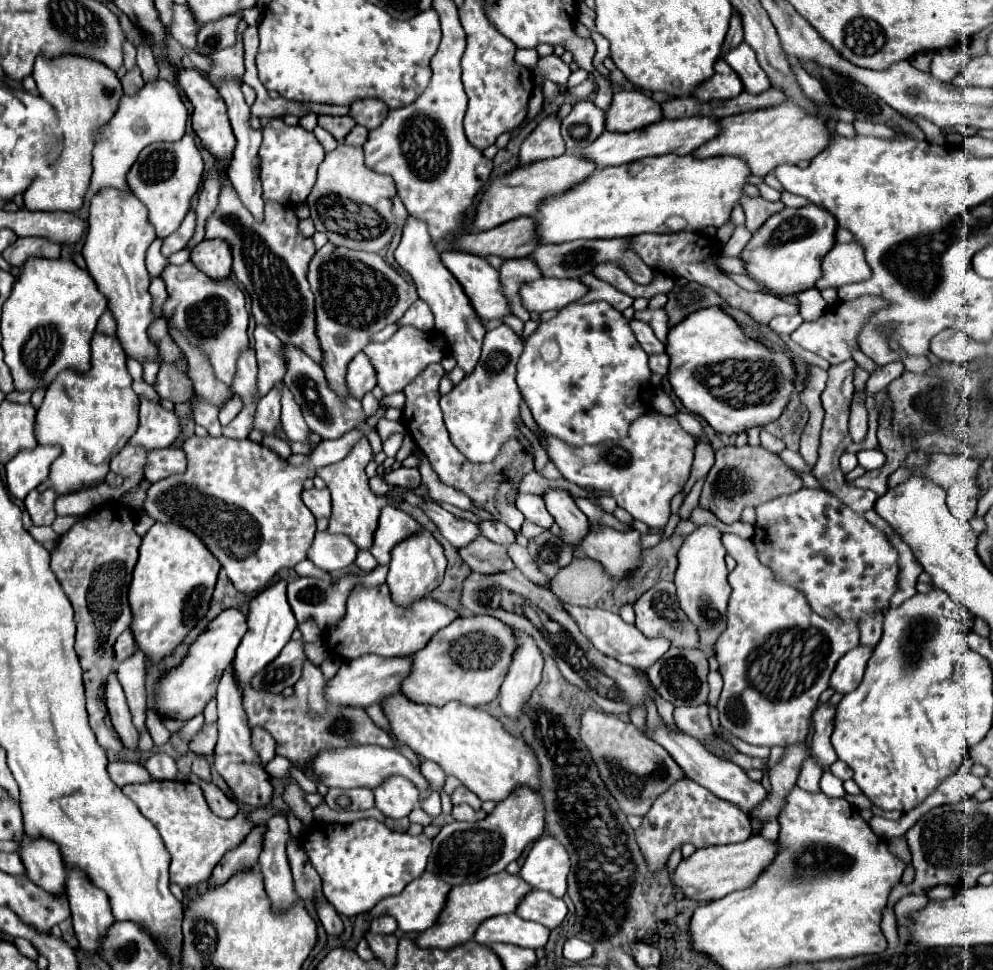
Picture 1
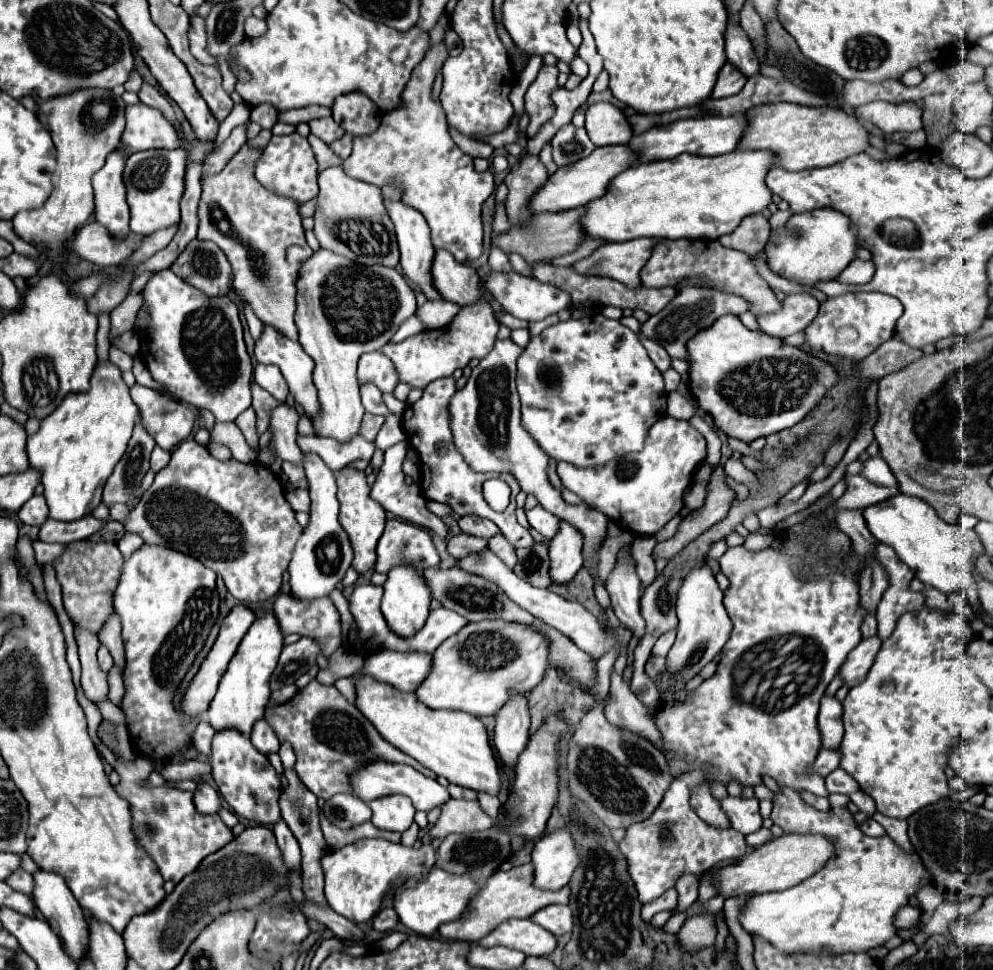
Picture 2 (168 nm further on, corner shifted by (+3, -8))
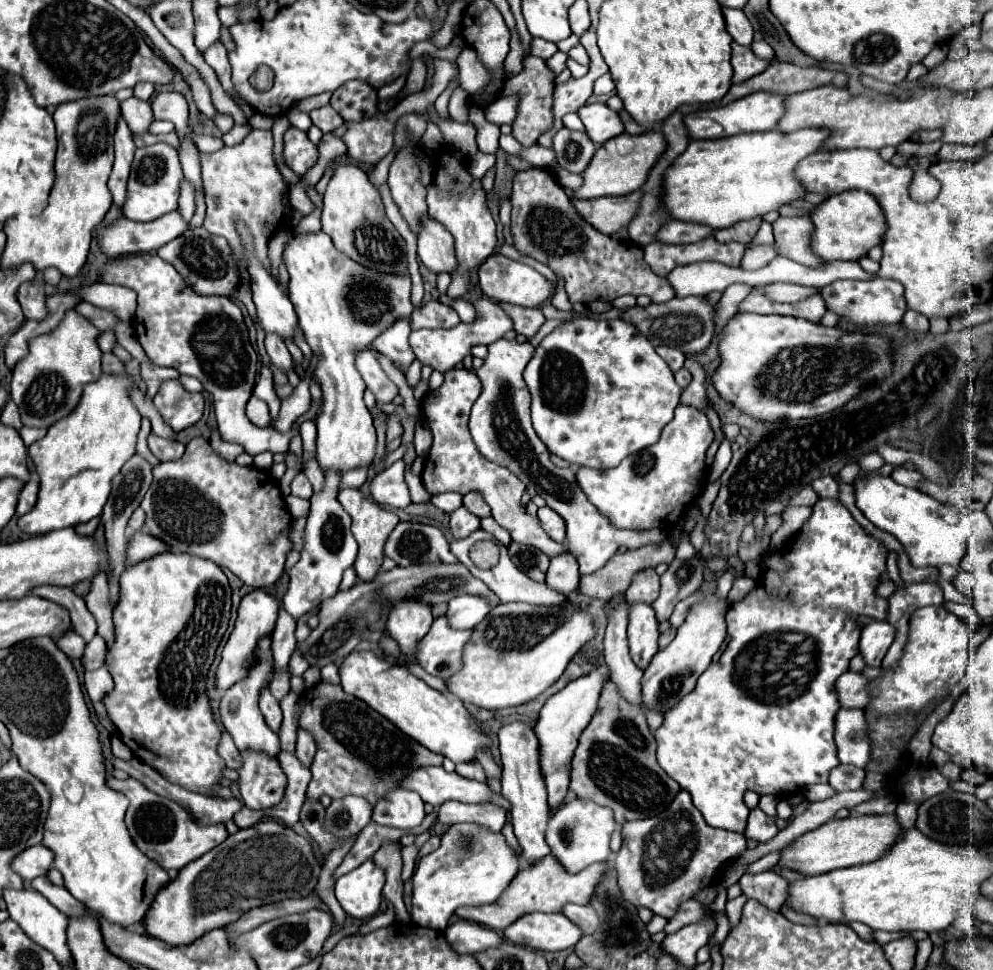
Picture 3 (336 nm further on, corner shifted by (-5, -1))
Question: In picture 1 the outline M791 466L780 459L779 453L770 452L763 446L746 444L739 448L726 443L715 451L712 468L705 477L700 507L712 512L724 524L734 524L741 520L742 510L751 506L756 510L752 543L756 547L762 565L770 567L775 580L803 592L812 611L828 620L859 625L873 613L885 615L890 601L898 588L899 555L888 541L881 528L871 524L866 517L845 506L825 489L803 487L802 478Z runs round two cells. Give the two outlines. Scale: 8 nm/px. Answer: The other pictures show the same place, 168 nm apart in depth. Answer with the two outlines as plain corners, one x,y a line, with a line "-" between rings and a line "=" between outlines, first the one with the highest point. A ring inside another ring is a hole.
726,443
715,451
714,464
705,477
699,505
724,524
734,524
741,520
742,510
748,506
756,508
763,502
800,490
803,487
802,478
792,469
780,459
779,453
770,452
761,445
746,444
739,448
=
802,487
794,494
778,496
759,504
752,543
762,565
770,567
775,580
803,592
812,611
828,620
859,625
873,613
885,615
898,588
899,555
881,528
871,524
866,517
845,506
825,489

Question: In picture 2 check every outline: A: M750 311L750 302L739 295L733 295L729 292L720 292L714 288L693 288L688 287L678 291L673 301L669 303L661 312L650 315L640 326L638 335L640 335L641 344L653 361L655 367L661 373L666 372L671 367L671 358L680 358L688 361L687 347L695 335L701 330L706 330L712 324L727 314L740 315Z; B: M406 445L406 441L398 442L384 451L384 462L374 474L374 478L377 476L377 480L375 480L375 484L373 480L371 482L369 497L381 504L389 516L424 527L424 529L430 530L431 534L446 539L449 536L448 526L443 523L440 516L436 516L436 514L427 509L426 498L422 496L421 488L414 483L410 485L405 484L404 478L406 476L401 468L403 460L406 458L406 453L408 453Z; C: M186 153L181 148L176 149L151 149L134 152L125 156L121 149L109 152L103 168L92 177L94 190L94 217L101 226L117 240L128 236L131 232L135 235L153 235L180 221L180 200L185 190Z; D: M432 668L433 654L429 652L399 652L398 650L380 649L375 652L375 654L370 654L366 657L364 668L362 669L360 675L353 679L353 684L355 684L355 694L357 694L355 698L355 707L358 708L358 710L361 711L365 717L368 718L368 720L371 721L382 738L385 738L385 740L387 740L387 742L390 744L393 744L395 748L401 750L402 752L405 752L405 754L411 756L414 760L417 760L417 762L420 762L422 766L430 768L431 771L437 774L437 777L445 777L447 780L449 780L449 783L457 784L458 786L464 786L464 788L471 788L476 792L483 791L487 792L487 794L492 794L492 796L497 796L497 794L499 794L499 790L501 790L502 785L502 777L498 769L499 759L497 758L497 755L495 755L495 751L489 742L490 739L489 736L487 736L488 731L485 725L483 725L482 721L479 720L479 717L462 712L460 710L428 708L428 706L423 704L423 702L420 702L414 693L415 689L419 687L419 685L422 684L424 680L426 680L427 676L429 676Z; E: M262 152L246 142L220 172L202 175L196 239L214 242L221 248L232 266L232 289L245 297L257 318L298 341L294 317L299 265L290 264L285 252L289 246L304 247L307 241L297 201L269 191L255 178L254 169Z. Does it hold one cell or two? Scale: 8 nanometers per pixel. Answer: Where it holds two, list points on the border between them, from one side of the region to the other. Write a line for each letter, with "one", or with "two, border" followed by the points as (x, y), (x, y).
A: two, border (640, 335), (656, 341), (670, 358)
B: one
C: two, border (126, 156), (121, 179), (125, 188), (125, 201), (129, 208), (128, 227), (132, 231)
D: two, border (360, 675), (365, 674), (381, 682), (390, 683), (402, 691), (413, 692)
E: one

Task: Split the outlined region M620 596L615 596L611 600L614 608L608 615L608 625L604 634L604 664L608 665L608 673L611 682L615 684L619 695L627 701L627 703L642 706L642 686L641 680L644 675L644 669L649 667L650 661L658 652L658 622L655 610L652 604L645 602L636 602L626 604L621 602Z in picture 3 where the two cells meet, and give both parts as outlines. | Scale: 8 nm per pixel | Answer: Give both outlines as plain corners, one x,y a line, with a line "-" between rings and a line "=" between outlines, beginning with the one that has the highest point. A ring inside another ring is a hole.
615,596
611,600
614,608
608,615
608,625
604,634
604,664
608,665
610,680
615,684
619,695
629,704
642,706
641,680
644,670
637,668
637,665
631,660
627,635
628,606
620,599
620,596
=
628,604
628,644
630,657
639,669
647,669
658,652
658,622
652,604

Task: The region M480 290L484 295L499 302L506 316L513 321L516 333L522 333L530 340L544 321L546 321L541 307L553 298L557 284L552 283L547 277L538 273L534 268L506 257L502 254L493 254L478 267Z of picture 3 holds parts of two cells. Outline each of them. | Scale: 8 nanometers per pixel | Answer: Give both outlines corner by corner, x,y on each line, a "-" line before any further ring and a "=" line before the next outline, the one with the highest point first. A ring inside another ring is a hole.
493,254
478,267
480,290
495,302
507,302
525,308
541,308
555,295
557,284
538,273
534,268
506,257
=
499,302
499,305
506,316
513,321
514,330
516,333
522,333
530,340
544,321
546,321
541,308
525,308
519,305
512,305
507,302

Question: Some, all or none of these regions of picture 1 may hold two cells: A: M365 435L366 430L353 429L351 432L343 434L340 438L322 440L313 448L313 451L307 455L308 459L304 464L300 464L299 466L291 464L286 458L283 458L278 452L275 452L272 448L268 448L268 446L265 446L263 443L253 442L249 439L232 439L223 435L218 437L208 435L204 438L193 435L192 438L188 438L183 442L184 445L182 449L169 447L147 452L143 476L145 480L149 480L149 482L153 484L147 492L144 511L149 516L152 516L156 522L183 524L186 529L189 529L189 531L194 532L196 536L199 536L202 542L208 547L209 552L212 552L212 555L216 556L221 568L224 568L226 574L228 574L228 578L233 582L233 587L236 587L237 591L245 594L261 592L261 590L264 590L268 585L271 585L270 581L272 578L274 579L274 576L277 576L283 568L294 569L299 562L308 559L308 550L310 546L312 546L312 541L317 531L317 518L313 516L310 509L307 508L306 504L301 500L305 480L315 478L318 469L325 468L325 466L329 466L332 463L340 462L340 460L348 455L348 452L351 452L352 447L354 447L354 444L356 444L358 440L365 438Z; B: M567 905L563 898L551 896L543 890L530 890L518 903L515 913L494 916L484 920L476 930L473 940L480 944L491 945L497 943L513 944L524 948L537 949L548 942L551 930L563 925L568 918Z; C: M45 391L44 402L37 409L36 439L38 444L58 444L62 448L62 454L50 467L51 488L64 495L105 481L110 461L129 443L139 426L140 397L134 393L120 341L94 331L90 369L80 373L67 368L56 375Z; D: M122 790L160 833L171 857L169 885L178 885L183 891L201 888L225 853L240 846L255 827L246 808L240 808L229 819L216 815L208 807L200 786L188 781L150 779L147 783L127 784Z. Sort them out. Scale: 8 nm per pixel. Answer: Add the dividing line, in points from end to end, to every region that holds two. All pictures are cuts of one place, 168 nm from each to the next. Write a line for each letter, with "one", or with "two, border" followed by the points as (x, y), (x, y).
A: two, border (182, 449), (186, 458), (184, 470), (153, 483)
B: two, border (515, 913), (524, 919), (542, 923), (550, 931)
C: one
D: one

